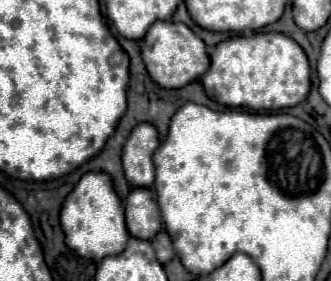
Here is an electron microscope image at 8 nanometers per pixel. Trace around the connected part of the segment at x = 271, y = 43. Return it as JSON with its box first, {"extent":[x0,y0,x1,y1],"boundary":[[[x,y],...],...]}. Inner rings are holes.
{"extent":[202,32,310,111],"boundary":[[[255,32],[236,35],[216,45],[212,65],[202,75],[210,99],[226,107],[252,111],[278,111],[302,103],[310,93],[310,63],[302,47],[284,33]]]}

